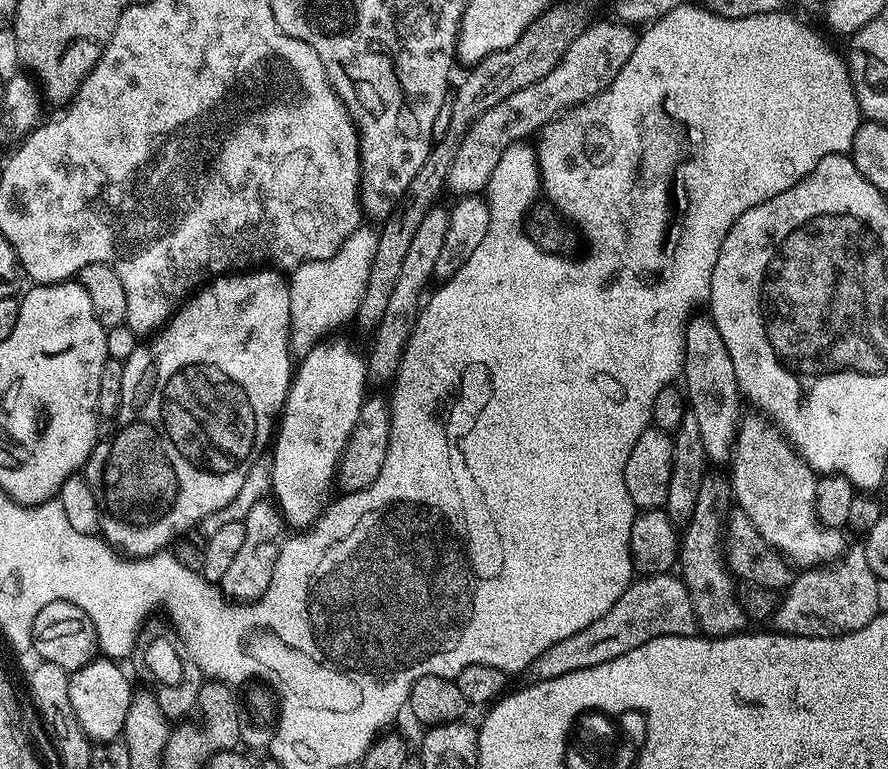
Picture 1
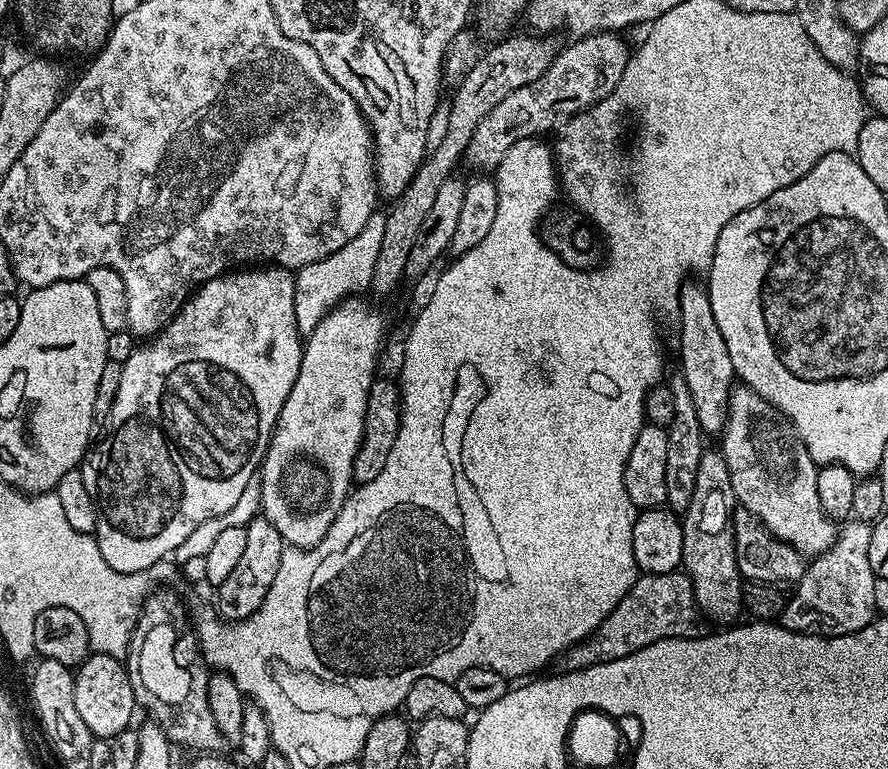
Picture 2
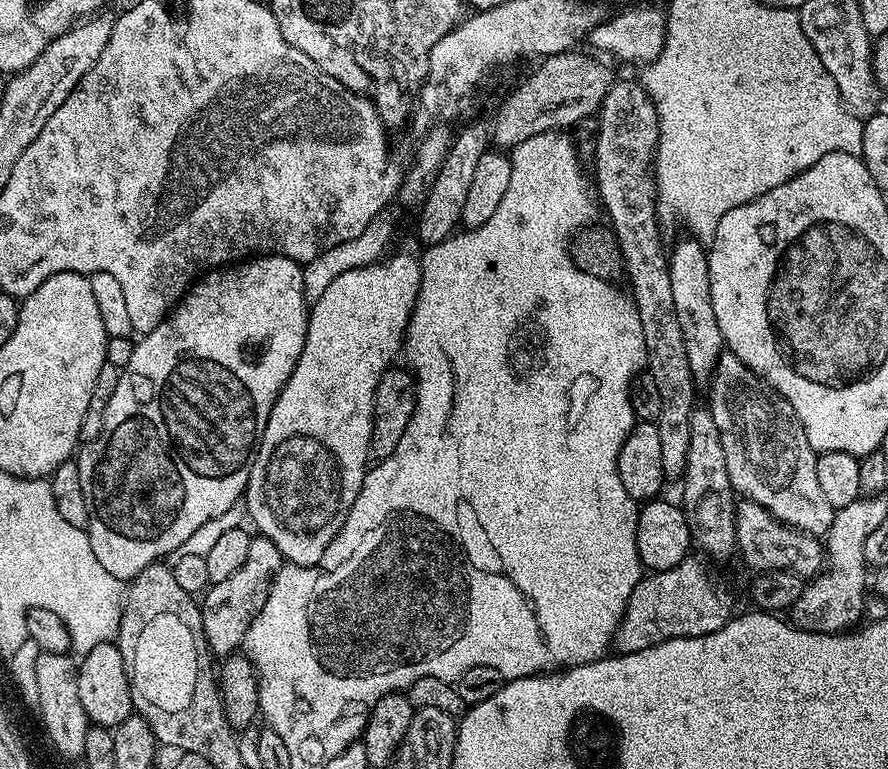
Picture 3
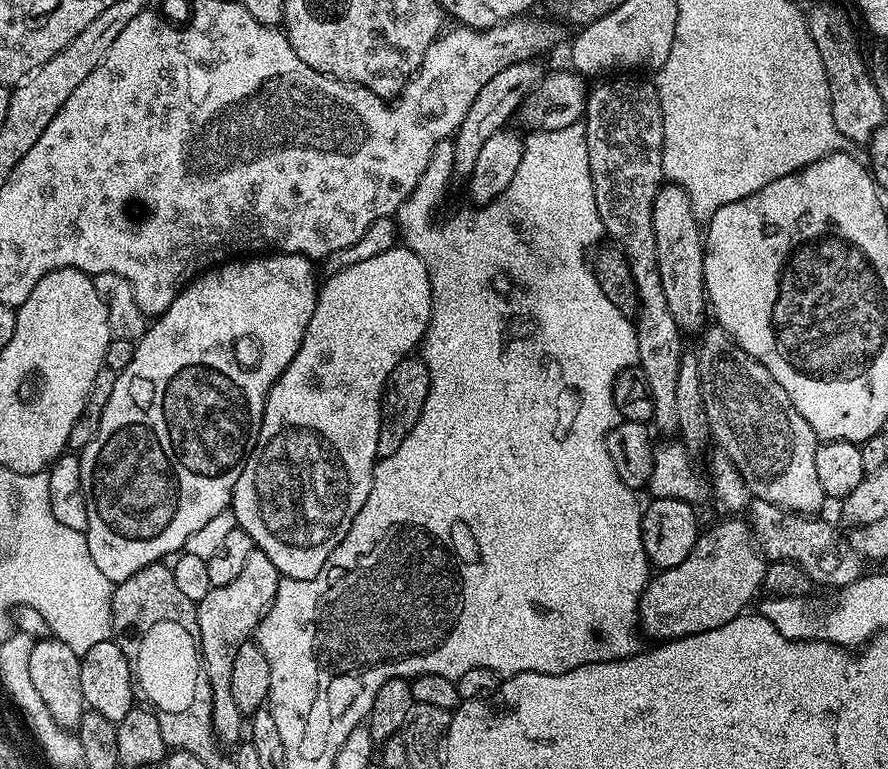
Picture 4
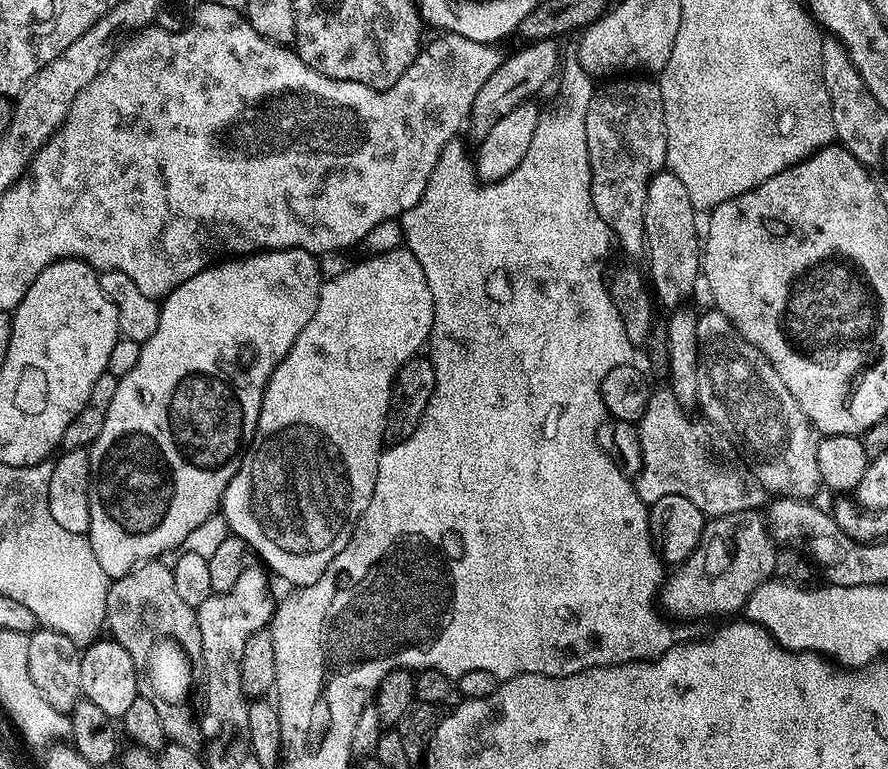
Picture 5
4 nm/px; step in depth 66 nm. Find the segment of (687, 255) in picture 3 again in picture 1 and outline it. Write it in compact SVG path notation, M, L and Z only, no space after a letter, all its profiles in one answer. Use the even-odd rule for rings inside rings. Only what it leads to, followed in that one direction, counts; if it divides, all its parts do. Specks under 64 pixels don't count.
M704 314L697 315L686 330L686 346L684 347L684 371L682 373L683 391L686 393L686 404L690 414L698 422L698 434L702 434L702 446L706 446L706 454L713 465L727 465L733 456L736 446L736 431L740 428L742 397L740 387L734 378L734 362L730 362L730 350L726 350L726 342L722 342L722 334L718 334L718 326Z

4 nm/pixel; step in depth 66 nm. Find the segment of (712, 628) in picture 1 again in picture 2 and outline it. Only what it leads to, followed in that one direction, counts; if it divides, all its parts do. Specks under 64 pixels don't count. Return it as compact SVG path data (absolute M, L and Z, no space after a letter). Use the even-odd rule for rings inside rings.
M706 450L694 478L694 495L690 497L688 509L682 514L682 571L690 578L696 605L699 606L705 621L713 620L716 626L732 626L742 616L742 577L736 561L736 543L732 533L732 513L736 511L738 501L732 483L730 470L726 466L723 451Z

